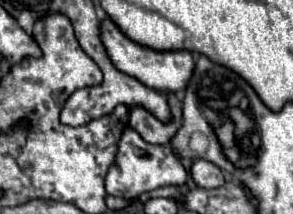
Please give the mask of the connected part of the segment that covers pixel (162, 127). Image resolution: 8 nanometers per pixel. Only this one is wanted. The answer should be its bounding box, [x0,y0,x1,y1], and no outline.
[129,94,183,146]

